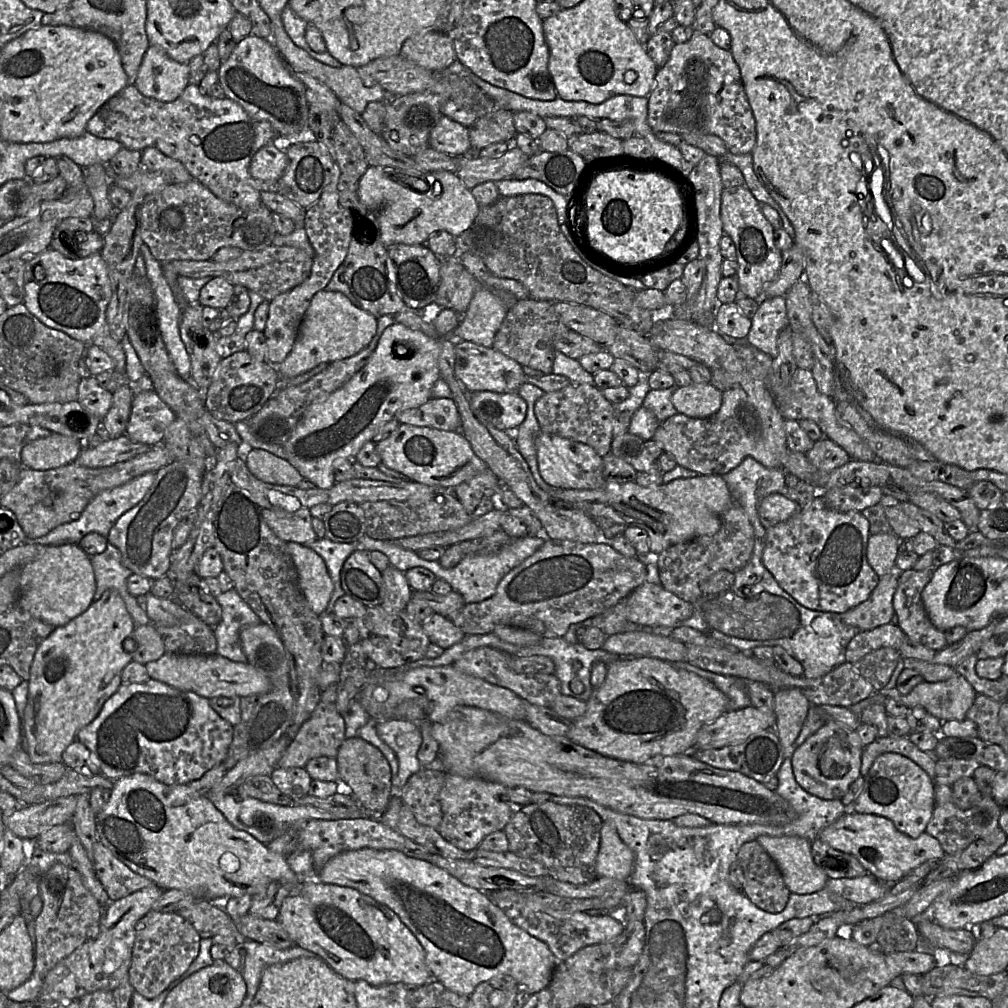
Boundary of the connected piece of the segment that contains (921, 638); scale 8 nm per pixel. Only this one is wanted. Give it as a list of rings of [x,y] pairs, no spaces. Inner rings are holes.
[[[910,569],[900,573],[893,597],[894,622],[911,641],[939,652],[949,644],[944,631],[930,621],[922,601],[922,592],[932,578],[932,570]]]

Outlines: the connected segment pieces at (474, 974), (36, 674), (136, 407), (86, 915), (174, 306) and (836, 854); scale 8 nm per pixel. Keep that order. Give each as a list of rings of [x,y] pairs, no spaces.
[[[363,848],[334,856],[311,878],[354,888],[394,911],[422,945],[432,978],[457,994],[469,997],[481,982],[500,975],[512,976],[518,983],[518,991],[530,996],[547,988],[551,981],[557,961],[545,942],[512,923],[486,892],[461,883],[428,861],[408,857],[397,850]]]
[[[116,589],[106,590],[100,599],[68,623],[55,628],[38,646],[30,668],[28,697],[24,710],[27,754],[36,764],[59,763],[64,750],[77,739],[80,729],[100,713],[106,700],[122,684],[121,673],[132,661],[136,644],[132,634],[135,623]]]
[[[154,390],[138,391],[132,400],[132,409],[126,435],[134,442],[150,446],[163,443],[165,433],[176,415]]]
[[[63,864],[53,865],[39,879],[39,895],[43,901],[41,913],[35,918],[34,968],[32,975],[42,979],[62,959],[88,939],[88,927],[100,923],[103,907],[84,885],[79,871]]]
[[[145,243],[141,245],[140,254],[145,261],[146,277],[153,289],[155,315],[168,355],[177,374],[182,379],[190,380],[191,360],[179,331],[180,305],[176,302],[173,291],[163,275],[161,262],[151,254]]]
[[[818,837],[812,841],[811,852],[816,865],[829,878],[856,878],[868,874],[855,856],[832,848]]]

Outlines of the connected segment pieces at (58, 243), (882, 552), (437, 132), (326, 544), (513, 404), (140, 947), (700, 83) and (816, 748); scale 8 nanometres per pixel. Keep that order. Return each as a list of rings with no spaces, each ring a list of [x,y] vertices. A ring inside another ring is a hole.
[[[58,224],[55,229],[50,247],[68,258],[83,258],[100,253],[104,246],[104,238],[95,231],[83,233],[64,229]]]
[[[894,533],[869,536],[867,559],[879,577],[896,569],[896,559],[903,548],[902,541]]]
[[[441,115],[430,132],[429,147],[452,156],[471,153],[468,127]]]
[[[324,537],[311,542],[306,542],[305,546],[314,550],[319,556],[321,556],[327,566],[329,575],[334,584],[334,590],[329,600],[329,603],[320,614],[321,618],[324,615],[334,613],[333,609],[336,601],[345,595],[345,592],[341,585],[341,569],[345,560],[357,549],[360,549],[358,542],[352,543],[339,543]]]
[[[472,392],[470,405],[477,418],[507,433],[513,433],[527,413],[527,403],[518,392]]]
[[[148,911],[135,926],[135,941],[128,979],[135,991],[148,999],[159,996],[181,977],[196,959],[201,937],[193,925],[177,913]]]
[[[695,31],[690,40],[675,43],[668,61],[657,68],[655,84],[647,98],[647,122],[656,134],[716,135],[735,155],[751,154],[756,144],[755,118],[739,67],[732,53],[717,47],[706,34]]]
[[[827,720],[815,733],[798,746],[791,757],[796,782],[808,793],[825,800],[841,800],[850,785],[861,776],[863,745],[857,732],[843,723]]]

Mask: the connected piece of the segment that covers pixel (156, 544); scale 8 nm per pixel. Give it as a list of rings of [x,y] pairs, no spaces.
[[[172,460],[155,472],[155,479],[144,498],[115,522],[108,541],[121,553],[122,563],[132,573],[157,580],[170,566],[174,531],[198,507],[204,474],[193,464]]]

